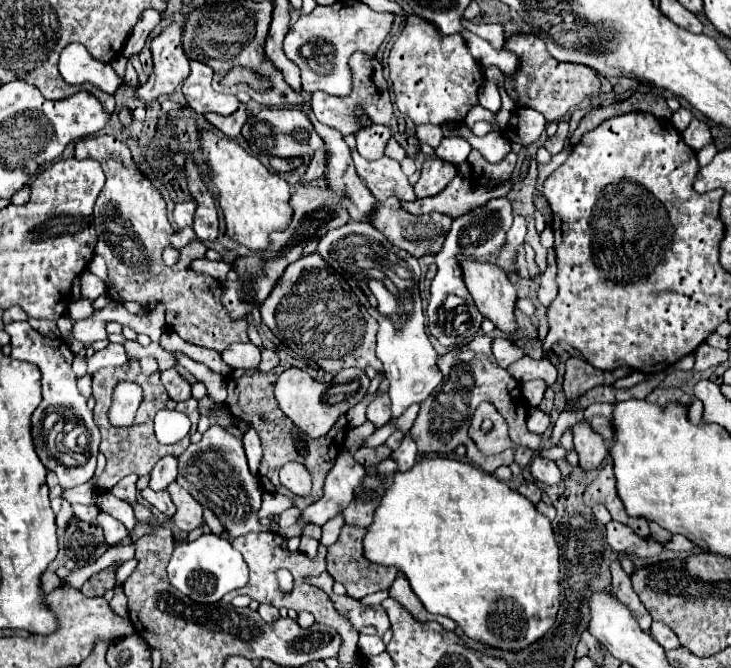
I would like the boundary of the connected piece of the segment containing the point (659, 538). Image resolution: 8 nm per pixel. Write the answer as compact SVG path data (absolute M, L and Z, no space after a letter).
M649 521L649 529L651 529L651 537L653 537L657 543L665 545L665 543L669 543L669 541L671 541L671 533L669 533L669 531L665 531L663 527L659 527L657 523Z

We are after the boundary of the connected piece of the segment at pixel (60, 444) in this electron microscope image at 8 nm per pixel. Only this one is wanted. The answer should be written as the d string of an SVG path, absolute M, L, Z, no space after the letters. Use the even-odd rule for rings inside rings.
M15 321L5 325L11 335L11 357L27 363L35 363L41 371L43 401L33 413L33 443L41 463L55 471L63 489L85 483L95 471L95 461L99 453L99 429L93 423L93 413L87 407L87 399L77 389L77 375L71 369L73 353L67 343L59 337L45 337L35 331L29 321ZM65 427L73 427L65 433Z

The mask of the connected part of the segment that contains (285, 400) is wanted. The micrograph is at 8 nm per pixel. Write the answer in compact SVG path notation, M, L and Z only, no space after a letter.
M287 369L279 375L275 383L275 399L279 409L307 435L307 437L321 437L325 435L339 415L347 413L353 405L357 405L369 389L369 377L361 369L345 369L339 371L329 383L315 381L303 369Z

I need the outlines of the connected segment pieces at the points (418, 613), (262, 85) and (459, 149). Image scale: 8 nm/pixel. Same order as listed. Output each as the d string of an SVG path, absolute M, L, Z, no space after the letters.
M399 575L399 577L395 579L395 583L391 585L389 597L395 599L397 603L401 603L417 621L437 621L437 623L441 623L447 631L455 631L455 627L457 627L449 617L441 617L441 615L431 615L431 613L427 613L425 607L423 607L423 603L413 595L413 591L411 591L411 587L409 587L409 583L407 583L407 579L405 579L403 575Z
M235 67L229 71L229 75L223 79L225 85L235 85L235 83L247 83L249 87L253 87L255 91L267 91L269 83L261 81L253 71L247 71L243 67Z
M451 135L451 137L445 137L441 141L441 145L435 149L437 157L443 159L443 161L449 161L453 165L461 165L463 161L467 161L469 153L471 153L471 145L467 143L465 137L461 135Z

